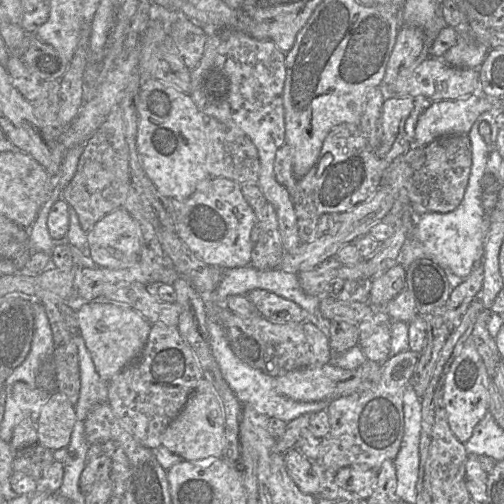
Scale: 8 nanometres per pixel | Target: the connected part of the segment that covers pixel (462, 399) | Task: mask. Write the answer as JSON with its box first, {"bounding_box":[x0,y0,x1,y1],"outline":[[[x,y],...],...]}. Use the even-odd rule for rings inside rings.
{"bounding_box":[443,338,489,443],"outline":[[[469,338],[452,362],[443,385],[443,401],[447,421],[452,433],[461,443],[466,443],[471,438],[477,424],[488,413],[489,393],[487,386],[488,374],[485,364],[472,339]]]}

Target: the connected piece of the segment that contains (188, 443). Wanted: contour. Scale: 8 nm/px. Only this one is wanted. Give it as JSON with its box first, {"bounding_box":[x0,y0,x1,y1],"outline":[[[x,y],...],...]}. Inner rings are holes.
{"bounding_box":[162,378,225,462],"outline":[[[202,378],[184,408],[162,436],[162,446],[189,462],[221,458],[224,448],[225,418],[222,402],[212,384]]]}

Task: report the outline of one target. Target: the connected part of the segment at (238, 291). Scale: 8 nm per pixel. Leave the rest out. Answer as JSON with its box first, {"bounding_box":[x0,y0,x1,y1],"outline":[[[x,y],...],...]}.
{"bounding_box":[205,265,330,337],"outline":[[[251,265],[224,270],[220,283],[215,289],[213,295],[211,295],[211,297],[205,298],[207,299],[208,304],[216,303],[217,305],[226,306],[226,300],[230,296],[247,295],[250,291],[254,289],[267,290],[299,305],[306,313],[306,321],[310,321],[311,323],[313,323],[328,337],[330,321],[325,319],[320,313],[319,304],[321,297],[306,294],[300,286],[297,274],[298,273],[285,272],[280,268],[258,270]]]}

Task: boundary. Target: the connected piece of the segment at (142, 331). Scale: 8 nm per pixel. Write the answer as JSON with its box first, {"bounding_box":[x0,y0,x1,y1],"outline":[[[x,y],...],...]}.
{"bounding_box":[77,302,152,382],"outline":[[[87,302],[77,310],[79,332],[85,341],[96,371],[105,382],[110,382],[142,352],[152,324],[137,311],[120,302]]]}

